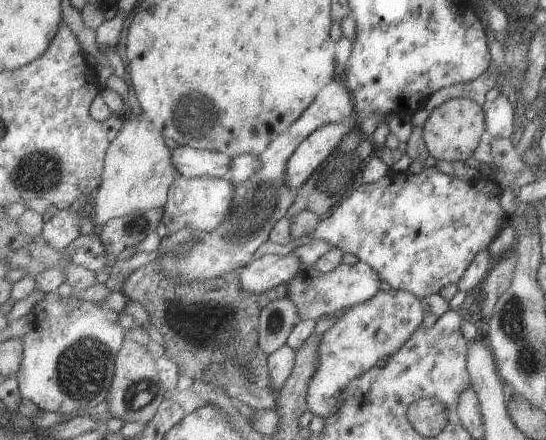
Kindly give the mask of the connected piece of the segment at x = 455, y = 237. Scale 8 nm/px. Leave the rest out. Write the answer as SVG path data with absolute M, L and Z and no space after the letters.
M435 167L425 168L417 175L408 172L394 173L390 171L382 180L380 179L373 183L362 183L357 190L353 191L347 199L344 199L341 204L331 212L331 216L327 216L325 220L320 220L310 235L313 239L322 239L329 242L329 245L339 248L343 253L355 255L358 261L367 264L372 270L375 270L379 279L387 283L392 290L409 292L421 300L428 295L438 293L443 286L456 284L465 273L471 260L473 260L481 250L487 249L489 244L493 241L493 238L497 237L500 229L505 224L506 218L503 208L499 206L499 195L500 191L493 184L491 177L487 175L478 174L468 181L463 181L456 177L445 176L445 174L439 173Z

